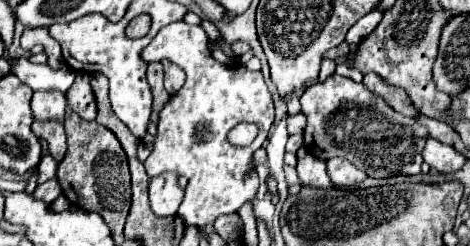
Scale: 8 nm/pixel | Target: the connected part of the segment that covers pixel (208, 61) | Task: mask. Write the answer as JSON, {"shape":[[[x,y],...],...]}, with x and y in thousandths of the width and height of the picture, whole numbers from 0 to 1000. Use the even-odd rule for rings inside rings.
{"shape":[[[391,85],[340,118],[302,207],[302,240],[357,240],[396,289],[391,354],[357,402],[340,459],[328,606],[306,654],[311,703],[332,720],[345,695],[374,695],[404,728],[396,801],[379,850],[396,915],[430,923],[455,907],[468,874],[502,866],[549,776],[549,720],[528,695],[528,671],[540,614],[566,573],[583,492],[583,419],[557,297],[528,289],[519,264],[477,264],[460,248],[443,199],[434,118]],[[506,500],[545,500],[553,516],[536,606],[511,606],[485,573],[489,524]]]}

